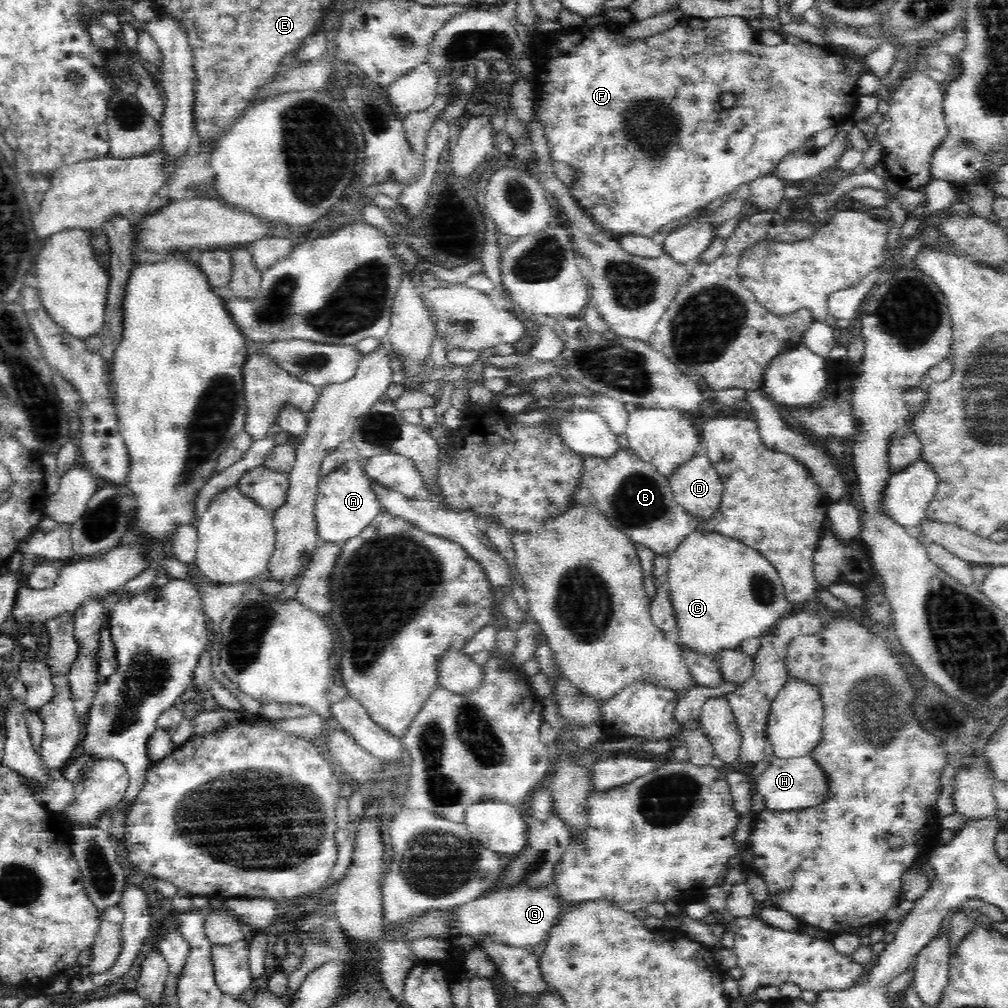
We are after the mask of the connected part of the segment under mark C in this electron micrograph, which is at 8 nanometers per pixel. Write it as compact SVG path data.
M716 531L692 532L669 557L669 570L663 580L673 604L676 619L675 635L681 650L700 656L718 657L724 650L738 649L750 637L762 637L791 609L792 603L777 571L753 548L726 538Z

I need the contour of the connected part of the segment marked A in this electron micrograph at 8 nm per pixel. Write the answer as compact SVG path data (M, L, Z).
M352 458L338 470L322 476L317 492L314 509L317 535L330 544L343 544L346 540L360 536L370 526L370 522L384 511L373 483L358 458Z

